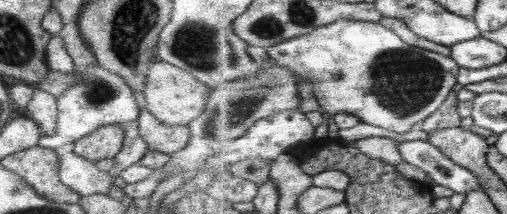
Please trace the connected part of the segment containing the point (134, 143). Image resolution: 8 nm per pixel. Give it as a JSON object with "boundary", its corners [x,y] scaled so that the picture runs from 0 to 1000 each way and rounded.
{"boundary":[[[270,561],[250,575],[245,603],[241,696],[223,738],[225,780],[213,799],[213,813],[221,827],[235,822],[241,794],[249,794],[254,776],[272,762],[284,715],[296,696],[272,617]]]}

